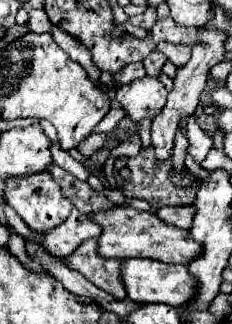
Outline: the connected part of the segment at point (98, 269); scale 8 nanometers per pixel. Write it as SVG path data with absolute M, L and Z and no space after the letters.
M85 240L65 260L71 268L81 272L97 288L105 290L107 294L111 294L119 300L127 298L127 292L123 288L123 284L119 282L119 264L121 264L121 260L101 258L97 254L97 240Z

